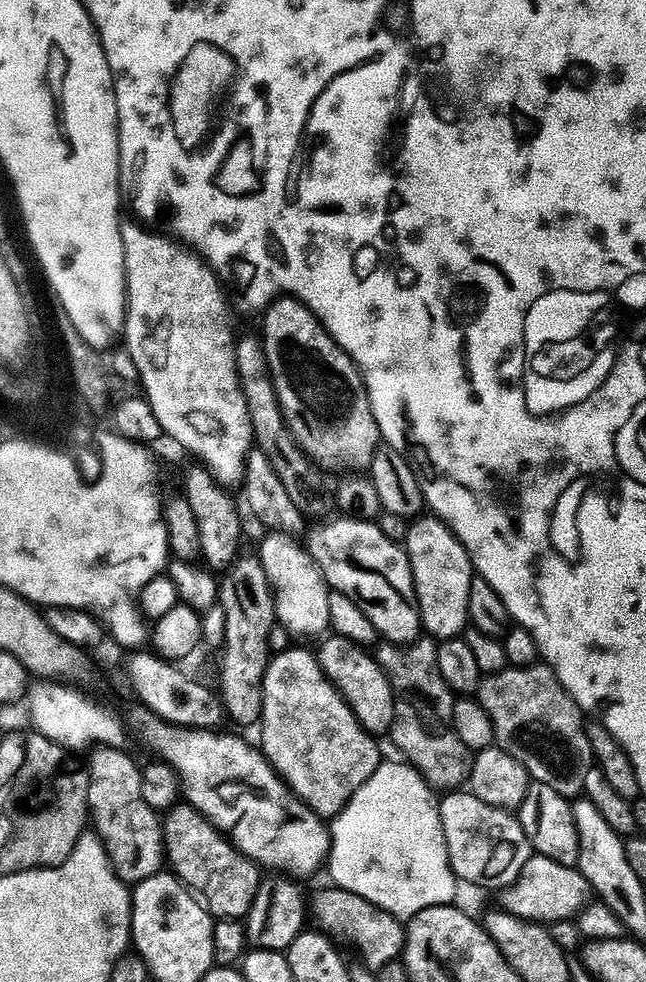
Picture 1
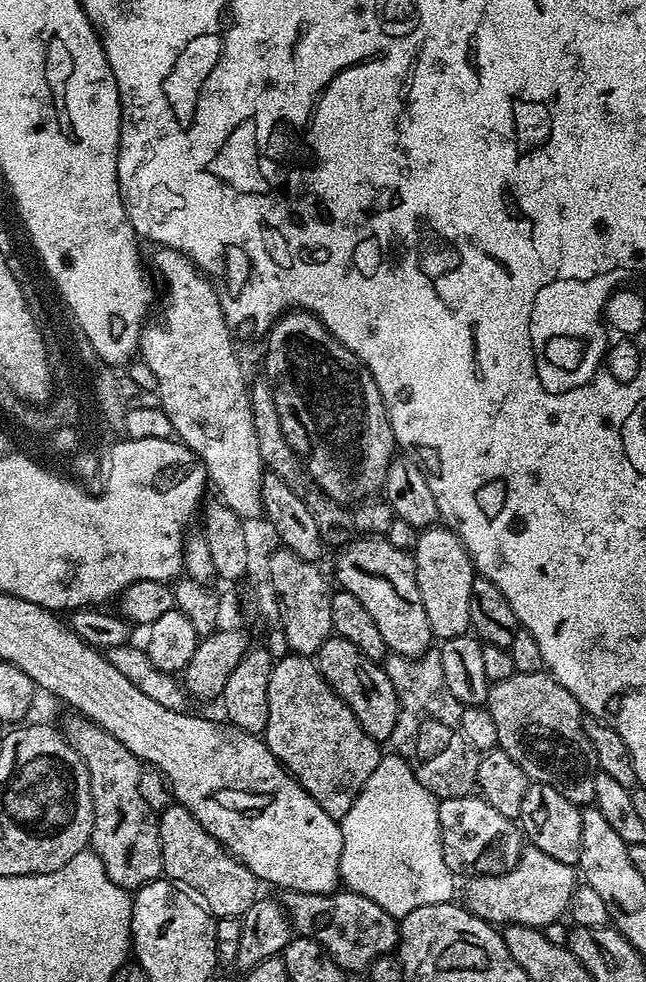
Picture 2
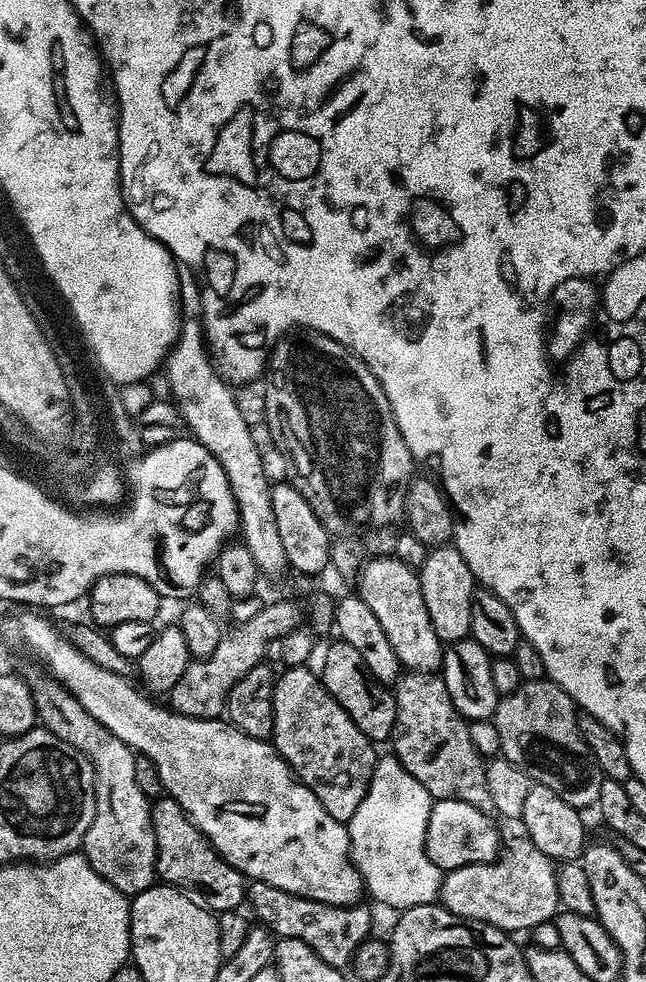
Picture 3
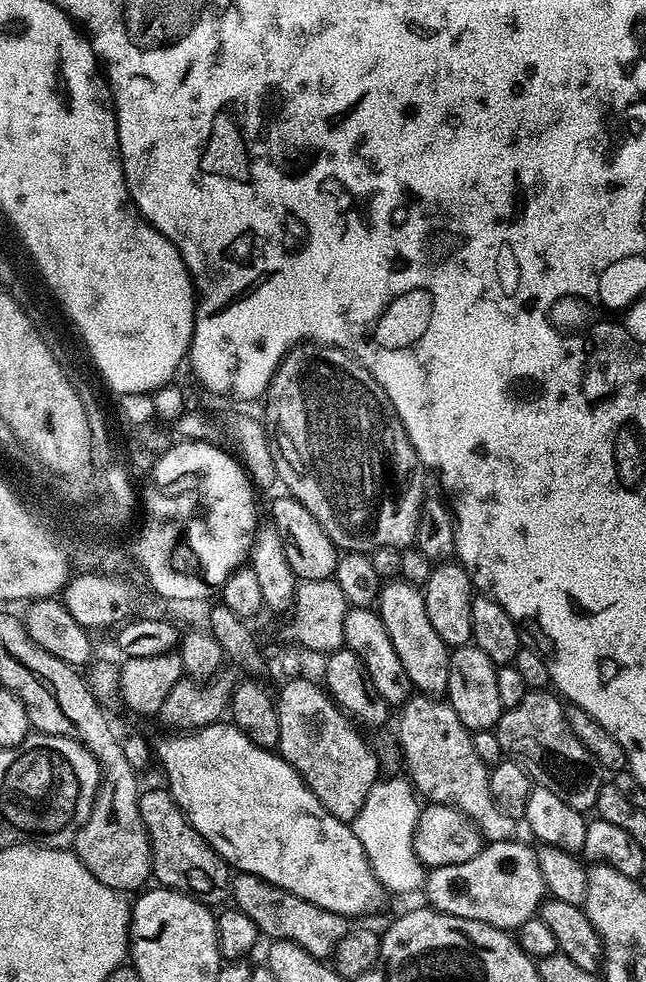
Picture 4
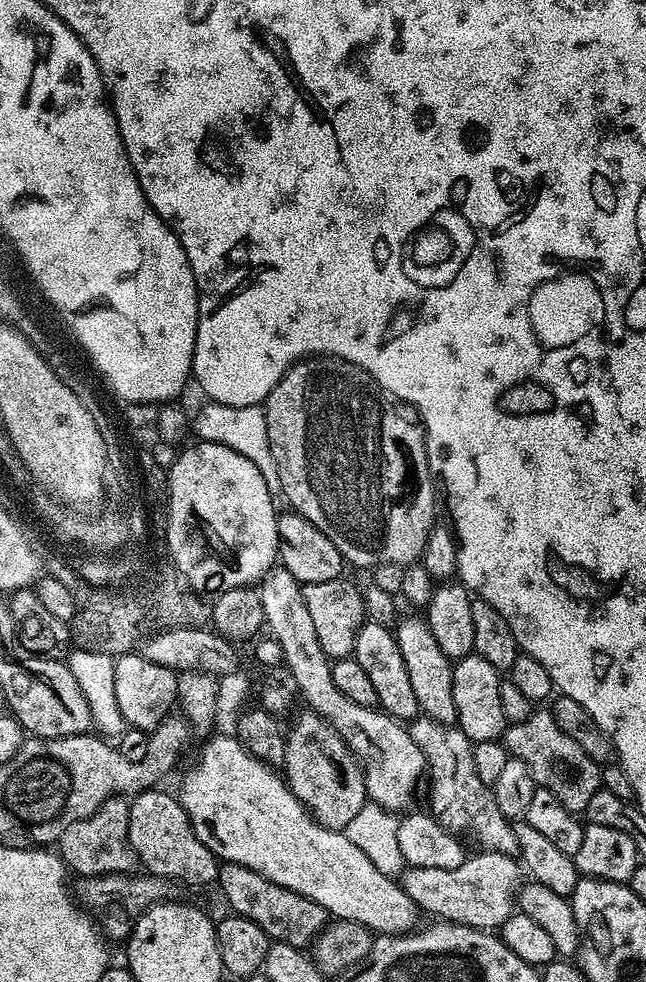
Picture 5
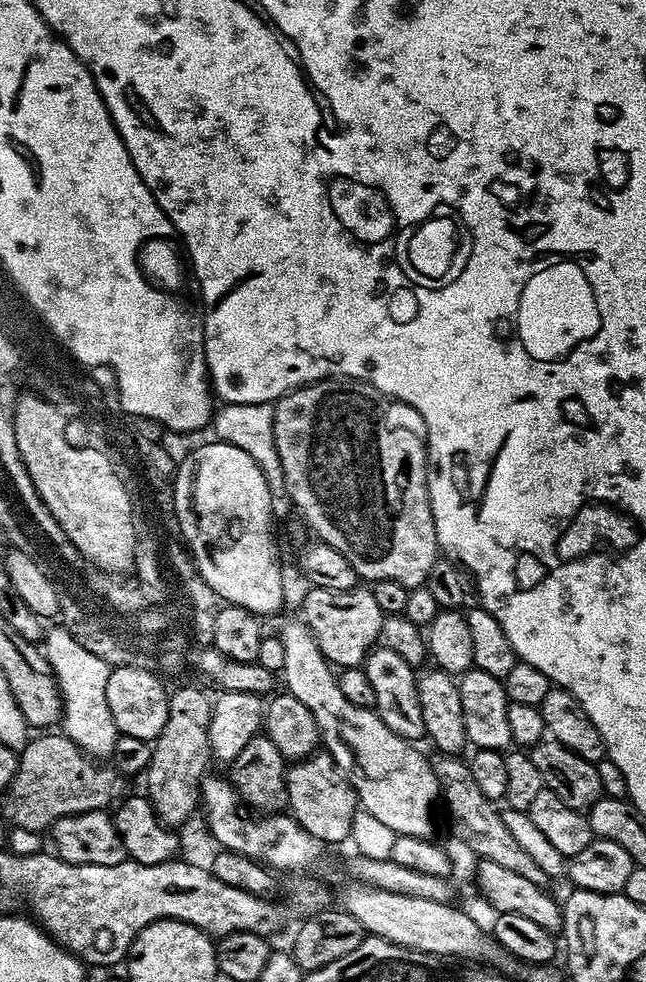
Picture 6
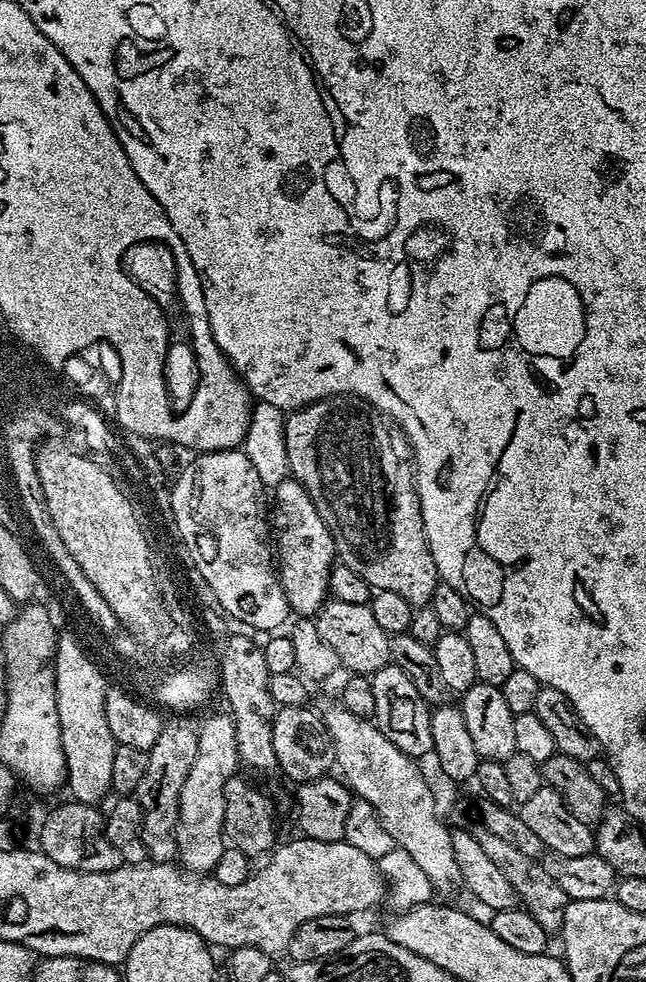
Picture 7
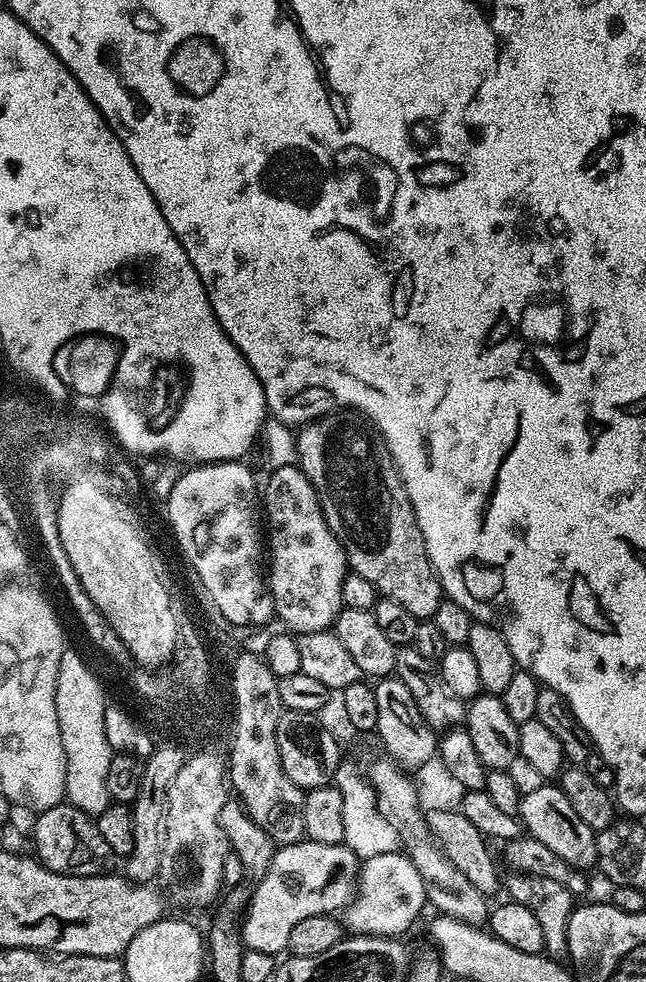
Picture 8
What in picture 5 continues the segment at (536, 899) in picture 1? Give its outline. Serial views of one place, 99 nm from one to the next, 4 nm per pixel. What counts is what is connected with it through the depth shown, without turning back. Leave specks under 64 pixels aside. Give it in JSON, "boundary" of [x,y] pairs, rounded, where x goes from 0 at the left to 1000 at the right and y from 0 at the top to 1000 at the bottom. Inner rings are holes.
{"boundary":[[[737,868],[718,875],[715,882],[703,882],[703,886],[627,883],[616,899],[652,930],[664,929],[669,935],[695,941],[768,947],[796,928],[805,888],[808,892],[807,881],[794,873],[769,868]]]}

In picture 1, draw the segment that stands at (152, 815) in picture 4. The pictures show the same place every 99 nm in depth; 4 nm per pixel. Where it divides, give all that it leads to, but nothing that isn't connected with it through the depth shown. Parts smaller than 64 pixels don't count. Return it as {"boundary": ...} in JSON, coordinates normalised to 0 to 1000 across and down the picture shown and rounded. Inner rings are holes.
{"boundary":[[[276,817],[262,823],[251,835],[257,880],[280,900],[289,902],[313,918],[330,934],[372,937],[382,934],[393,919],[393,910],[406,895],[406,888],[392,877],[376,872],[358,854],[334,843],[307,824],[289,817]]]}

